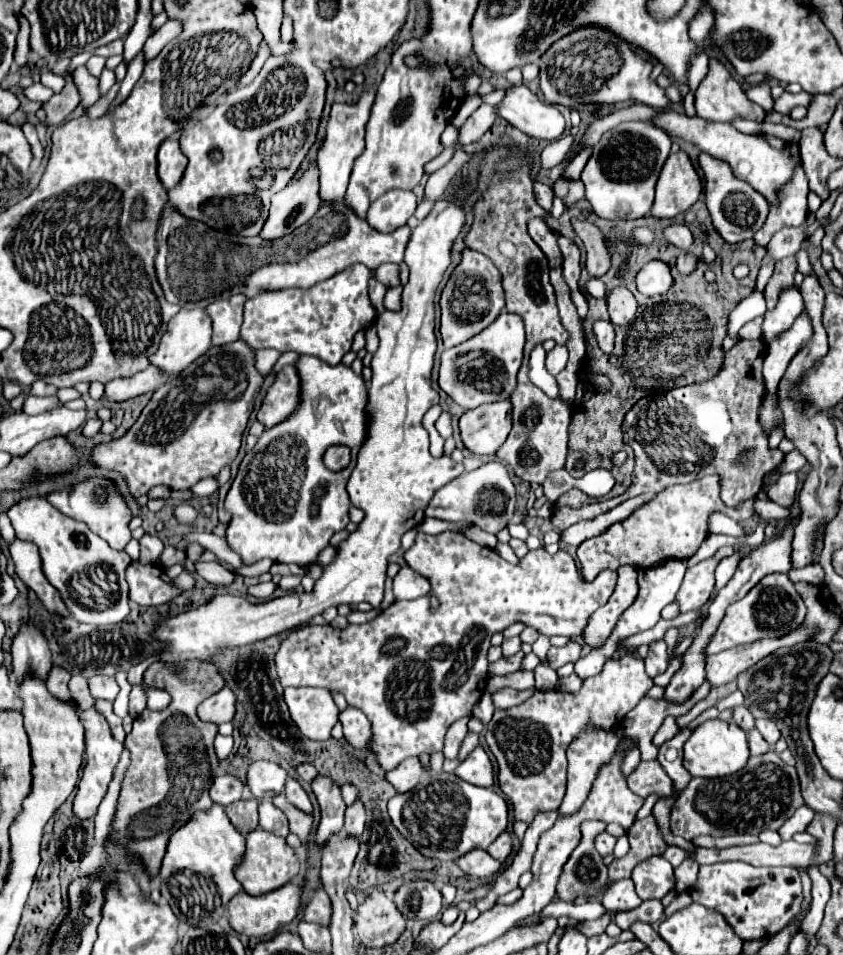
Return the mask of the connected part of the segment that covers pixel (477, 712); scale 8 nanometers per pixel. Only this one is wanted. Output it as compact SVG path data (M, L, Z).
M485 690L485 694L481 696L481 700L477 702L477 706L473 708L473 716L481 718L483 724L487 724L491 720L491 716L493 716L493 710L495 708L493 708L493 702L491 702L491 692Z

